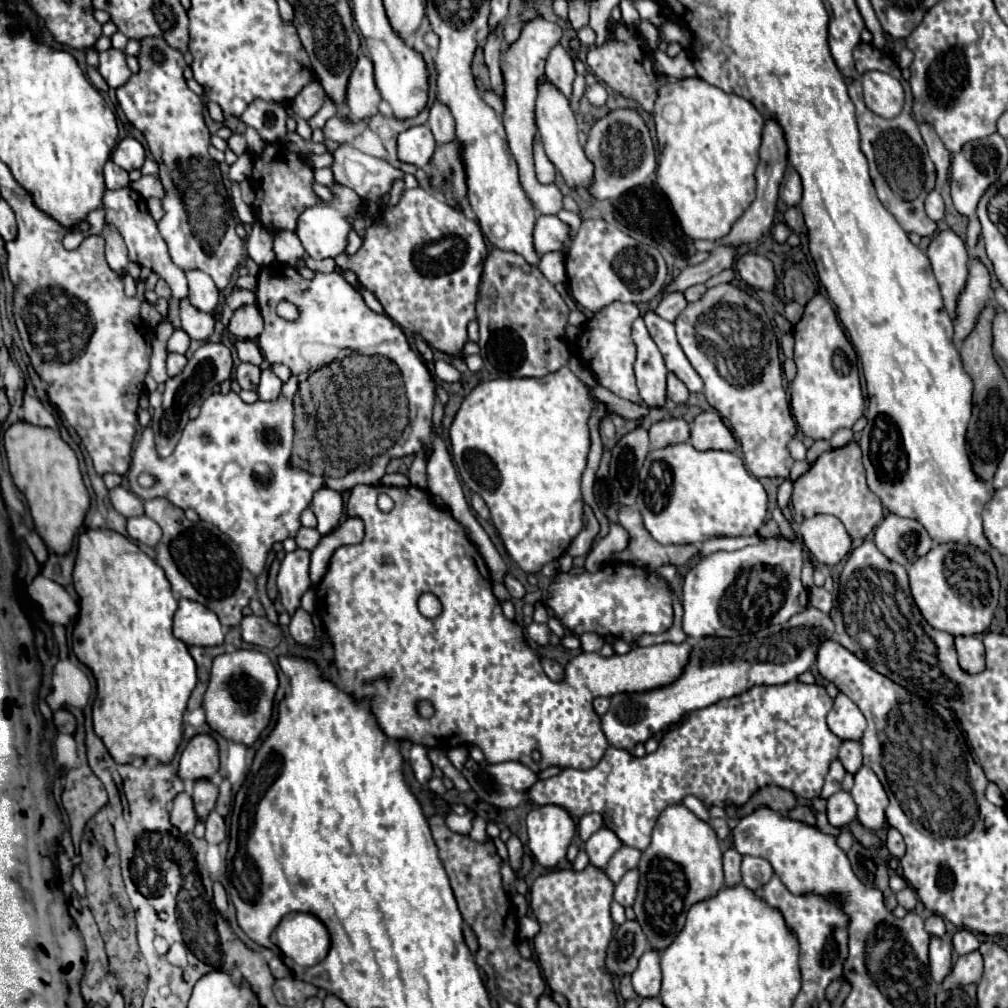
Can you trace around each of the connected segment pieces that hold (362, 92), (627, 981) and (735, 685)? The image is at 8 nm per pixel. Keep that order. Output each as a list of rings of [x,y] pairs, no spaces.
[[[361,54],[347,84],[345,92],[345,106],[353,118],[371,118],[379,112],[381,94],[375,88],[373,80],[373,64],[371,60]]]
[[[629,974],[621,978],[621,988],[619,988],[619,992],[621,992],[623,1000],[639,1000],[639,996],[635,994],[635,990],[633,990],[633,986],[631,986],[631,976],[629,976]]]
[[[807,606],[803,612],[791,616],[785,624],[769,626],[755,634],[689,640],[691,656],[683,668],[683,674],[675,682],[655,690],[611,696],[611,708],[601,716],[601,730],[611,746],[633,750],[637,744],[649,740],[649,736],[655,736],[657,732],[681,722],[681,718],[693,710],[707,708],[723,698],[739,696],[753,686],[771,686],[795,680],[801,672],[811,668],[819,644],[823,638],[831,638],[833,632],[835,626],[829,614]]]

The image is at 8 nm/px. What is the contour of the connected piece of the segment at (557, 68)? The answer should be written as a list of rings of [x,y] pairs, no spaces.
[[[557,44],[549,58],[547,58],[547,66],[545,66],[545,76],[547,80],[565,96],[571,98],[573,92],[573,80],[575,80],[575,68],[573,68],[573,56],[561,46]]]

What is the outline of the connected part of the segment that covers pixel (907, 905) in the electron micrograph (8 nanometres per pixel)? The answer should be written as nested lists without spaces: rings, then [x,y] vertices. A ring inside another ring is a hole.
[[[905,888],[901,892],[897,892],[897,902],[905,908],[905,910],[913,910],[915,908],[915,892],[911,888]]]

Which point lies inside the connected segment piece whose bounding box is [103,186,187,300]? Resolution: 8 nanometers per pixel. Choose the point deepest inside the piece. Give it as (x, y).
(123, 209)

